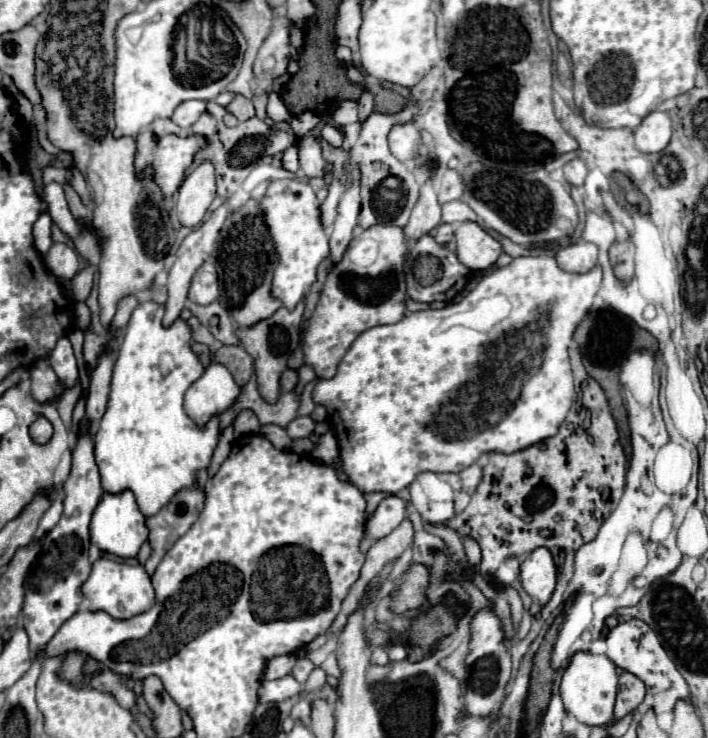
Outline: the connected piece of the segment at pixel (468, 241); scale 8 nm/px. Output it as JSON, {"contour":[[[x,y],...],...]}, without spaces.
{"contour":[[[460,222],[454,234],[458,244],[458,258],[470,270],[486,270],[494,266],[502,252],[500,242],[476,222]]]}

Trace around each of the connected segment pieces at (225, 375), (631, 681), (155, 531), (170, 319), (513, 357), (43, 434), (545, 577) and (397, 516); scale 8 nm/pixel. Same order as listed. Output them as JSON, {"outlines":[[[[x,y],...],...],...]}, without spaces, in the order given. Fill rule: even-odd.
{"outlines":[[[[212,362],[204,374],[186,390],[184,410],[198,424],[206,426],[212,416],[226,412],[238,398],[240,388],[234,382],[230,370],[222,364]]],[[[622,672],[620,682],[618,682],[618,696],[616,696],[616,706],[614,706],[614,718],[620,720],[624,714],[634,712],[638,708],[638,704],[644,700],[646,688],[644,682],[630,674],[630,672]]],[[[198,480],[194,486],[180,490],[174,494],[174,498],[154,516],[146,518],[148,526],[148,542],[152,546],[152,554],[144,564],[144,570],[152,576],[164,554],[170,550],[170,546],[186,534],[186,530],[198,520],[198,514],[202,512],[206,494],[204,488],[200,488]]],[[[228,206],[216,208],[216,210],[212,212],[210,220],[206,220],[204,224],[200,224],[198,228],[194,228],[194,230],[184,238],[182,246],[178,248],[174,266],[172,266],[172,270],[168,272],[168,284],[166,284],[166,288],[168,288],[168,300],[166,300],[166,304],[164,304],[164,306],[166,306],[166,314],[164,314],[164,320],[162,320],[164,326],[172,326],[172,324],[180,318],[182,308],[184,308],[184,302],[186,302],[186,298],[188,298],[188,288],[190,288],[192,276],[194,276],[196,270],[206,262],[206,258],[212,254],[214,244],[216,244],[216,238],[218,238],[218,234],[220,234],[220,228],[222,228],[226,216],[228,216]]],[[[526,256],[526,258],[516,258],[512,260],[508,266],[504,268],[492,268],[488,270],[490,274],[484,274],[476,288],[470,290],[460,302],[456,304],[448,304],[442,310],[424,310],[424,312],[410,312],[406,314],[400,322],[396,324],[388,324],[388,326],[374,326],[366,332],[362,332],[350,346],[350,350],[346,352],[346,356],[342,358],[338,372],[334,378],[330,380],[320,380],[312,392],[312,396],[316,396],[316,404],[322,404],[328,412],[326,420],[330,422],[336,438],[338,438],[338,448],[340,448],[340,462],[342,462],[342,470],[348,476],[348,482],[352,486],[358,486],[358,490],[362,490],[362,494],[368,492],[386,492],[386,494],[398,494],[402,488],[408,488],[412,484],[412,480],[420,474],[420,472],[460,472],[464,468],[468,468],[470,464],[474,464],[478,460],[480,454],[484,452],[502,452],[502,454],[512,454],[518,450],[524,450],[526,446],[538,444],[550,436],[554,436],[560,428],[560,424],[564,422],[572,400],[574,400],[574,380],[572,380],[572,370],[570,370],[570,362],[568,362],[568,346],[572,342],[572,334],[576,330],[576,326],[582,322],[582,318],[588,314],[592,300],[600,288],[600,280],[602,280],[602,270],[590,270],[586,274],[570,274],[558,268],[556,260],[550,256]],[[486,298],[500,298],[502,300],[502,318],[494,324],[494,330],[490,330],[484,340],[478,340],[478,344],[440,344],[440,334],[436,334],[438,324],[456,314],[456,312],[464,312],[472,306],[476,306],[480,300]]],[[[38,416],[34,424],[30,424],[30,436],[38,444],[46,444],[52,438],[52,432],[54,432],[52,424],[46,418],[42,418],[42,416]]],[[[536,548],[520,564],[520,580],[530,598],[544,606],[556,586],[556,564],[550,550]]],[[[388,496],[378,504],[376,512],[366,522],[364,536],[376,542],[388,536],[404,518],[406,518],[406,502],[400,500],[398,496]]]]}

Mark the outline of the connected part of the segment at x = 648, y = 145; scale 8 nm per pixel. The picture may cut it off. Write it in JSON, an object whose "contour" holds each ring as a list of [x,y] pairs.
{"contour":[[[654,110],[634,130],[636,148],[640,152],[662,152],[670,142],[670,134],[672,134],[670,116],[666,112]]]}

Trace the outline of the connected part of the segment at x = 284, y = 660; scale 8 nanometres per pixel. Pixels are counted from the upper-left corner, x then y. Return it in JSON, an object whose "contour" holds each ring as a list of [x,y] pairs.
{"contour":[[[286,654],[286,656],[276,656],[268,662],[266,666],[266,672],[264,672],[264,678],[266,680],[276,680],[276,678],[282,678],[286,674],[292,672],[292,666],[296,662],[296,656],[294,654]]]}

